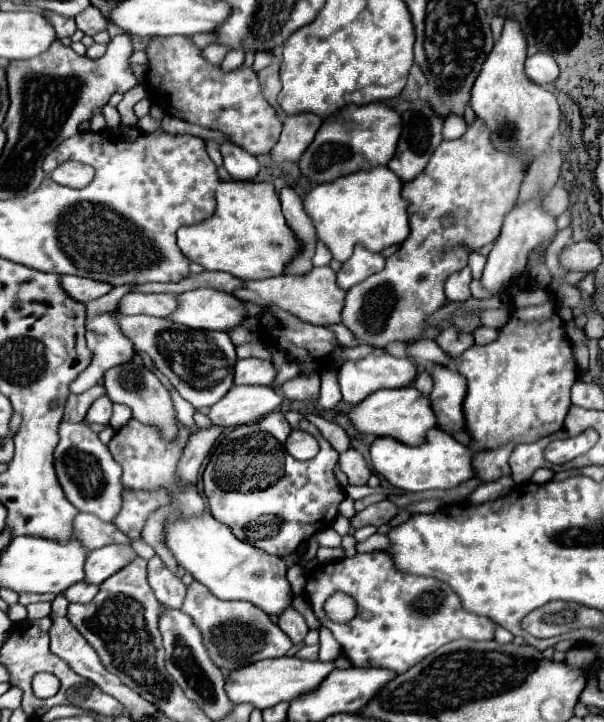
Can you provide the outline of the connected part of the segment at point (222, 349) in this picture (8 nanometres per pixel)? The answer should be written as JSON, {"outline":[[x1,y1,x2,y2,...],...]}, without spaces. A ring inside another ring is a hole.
{"outline":[[118,314,122,332,132,340,138,350,144,350,158,370,170,380,170,384,188,400,196,410,202,406,214,406,232,388,232,370,236,364,234,344,226,332,192,330,156,316,122,316]]}

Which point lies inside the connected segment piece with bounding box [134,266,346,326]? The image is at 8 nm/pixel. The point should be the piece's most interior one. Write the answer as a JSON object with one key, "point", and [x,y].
{"point":[315,298]}

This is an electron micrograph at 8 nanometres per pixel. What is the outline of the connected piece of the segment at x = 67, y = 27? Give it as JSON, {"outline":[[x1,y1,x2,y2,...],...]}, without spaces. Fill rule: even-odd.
{"outline":[[44,12,44,18,54,26,56,30,56,38,66,38,66,36,72,36,76,32,76,22,74,18,66,18,66,16,60,16,56,12]]}

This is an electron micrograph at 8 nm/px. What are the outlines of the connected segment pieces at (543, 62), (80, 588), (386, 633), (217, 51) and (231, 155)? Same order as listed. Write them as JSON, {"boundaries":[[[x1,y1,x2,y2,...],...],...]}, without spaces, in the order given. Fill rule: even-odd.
{"boundaries":[[[536,52,534,56,528,56,526,58,526,76,540,86,554,82,558,78,556,60,544,52]],[[78,582,76,586,72,586,72,590,64,592,64,596,70,602,90,602,96,594,98,594,98,586,96,584,88,584,88,582]],[[388,552,356,554,334,564,322,564,308,574,304,592,316,618,334,634,352,664,360,668,382,666,402,674,452,640,494,638,496,624,490,618,464,610,456,592,440,580,398,572],[334,592,346,592,358,604,358,614,348,624,334,624,326,618,322,606]],[[210,44,208,48,204,48,204,56,212,62,212,64,218,64,224,60,224,56,230,52,228,46,224,44]],[[222,142,220,154,222,154,222,160,224,160,224,168,228,170,228,174,234,180,254,180,254,176,260,170,258,160,232,142]]]}

